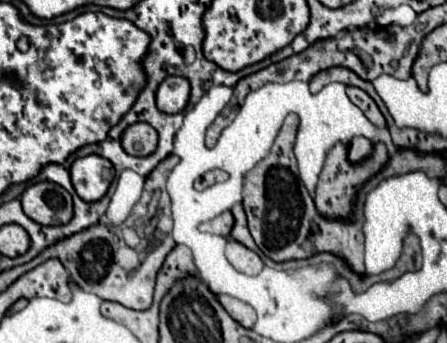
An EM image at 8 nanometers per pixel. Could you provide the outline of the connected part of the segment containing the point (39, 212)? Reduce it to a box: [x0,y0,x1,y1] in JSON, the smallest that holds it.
[22,182,72,226]

